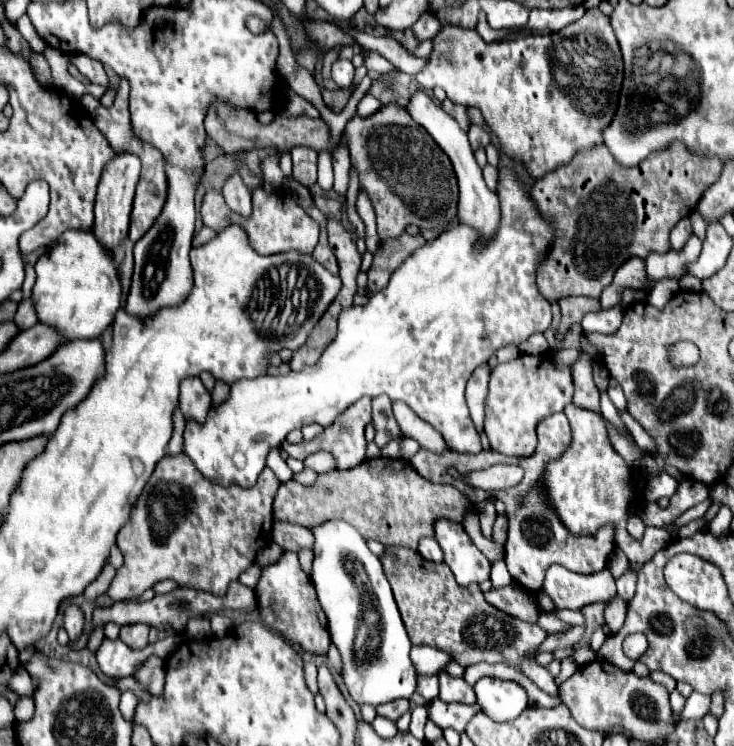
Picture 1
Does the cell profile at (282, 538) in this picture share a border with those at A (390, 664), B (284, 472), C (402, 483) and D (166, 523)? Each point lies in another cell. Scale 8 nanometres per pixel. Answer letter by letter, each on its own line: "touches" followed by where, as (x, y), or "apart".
A: touches (314, 538)
B: apart
C: touches (294, 523)
D: touches (271, 530)

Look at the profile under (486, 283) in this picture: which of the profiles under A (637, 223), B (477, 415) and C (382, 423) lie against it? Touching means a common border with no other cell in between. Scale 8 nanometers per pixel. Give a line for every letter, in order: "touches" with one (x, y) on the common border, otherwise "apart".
A: touches (548, 251)
B: touches (466, 401)
C: touches (385, 395)

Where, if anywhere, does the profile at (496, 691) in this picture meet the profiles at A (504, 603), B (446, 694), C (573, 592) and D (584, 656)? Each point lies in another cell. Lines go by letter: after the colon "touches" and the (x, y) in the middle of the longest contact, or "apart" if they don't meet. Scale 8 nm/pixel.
A: apart
B: touches (476, 694)
C: apart
D: apart

